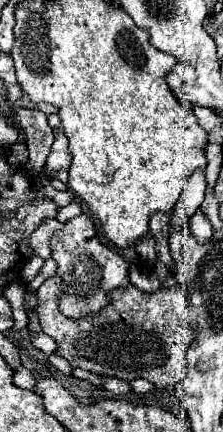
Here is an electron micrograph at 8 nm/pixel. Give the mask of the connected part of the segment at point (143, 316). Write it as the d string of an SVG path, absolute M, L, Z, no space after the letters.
M59 276L45 280L37 290L37 316L41 330L57 342L57 350L53 354L65 358L75 368L99 376L113 376L125 382L145 378L159 390L175 386L185 378L187 350L197 338L197 330L175 316L175 310L187 304L187 288L183 284L177 284L175 288L159 288L153 294L139 290L133 284L111 290L107 294L109 304L105 310L89 314L81 320L61 314L61 294L63 288Z

